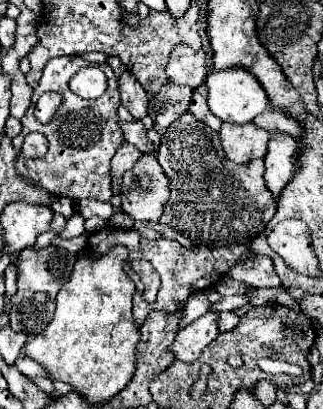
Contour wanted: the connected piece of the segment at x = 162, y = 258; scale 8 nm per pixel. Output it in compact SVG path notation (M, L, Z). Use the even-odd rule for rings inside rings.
M104 227L96 233L90 235L90 247L94 255L102 255L106 253L112 245L124 245L128 247L128 261L124 265L124 271L128 273L128 277L132 277L132 281L136 283L136 295L134 295L134 317L136 323L142 325L142 321L146 319L146 315L154 309L160 311L176 311L180 305L184 305L184 301L194 293L194 291L204 291L216 285L216 281L224 275L228 275L228 269L232 269L232 265L236 265L236 261L240 261L240 257L244 257L244 253L248 253L250 249L246 245L229 245L224 247L184 247L178 241L170 241L170 239L158 239L158 241L150 241L146 237L142 237L136 229L118 229L118 227ZM136 259L146 259L152 263L152 267L156 269L156 273L160 275L160 291L158 291L158 299L156 303L148 303L144 301L142 293L144 293L144 285L138 277L138 273L132 269L132 261Z

